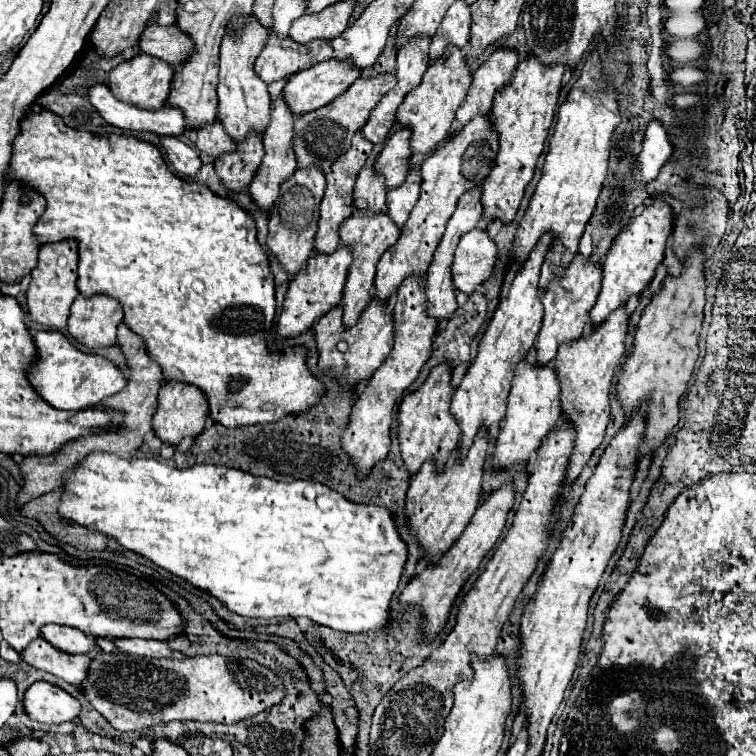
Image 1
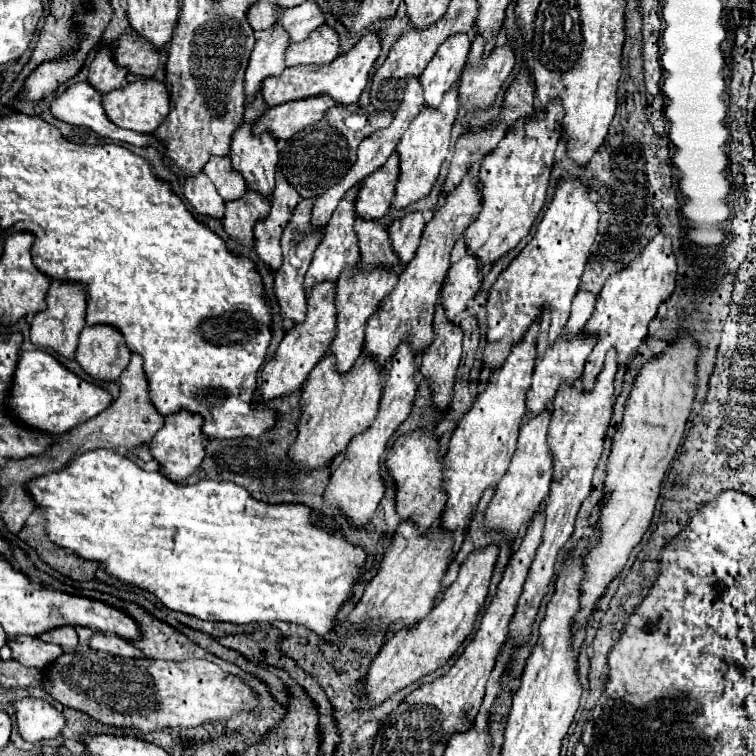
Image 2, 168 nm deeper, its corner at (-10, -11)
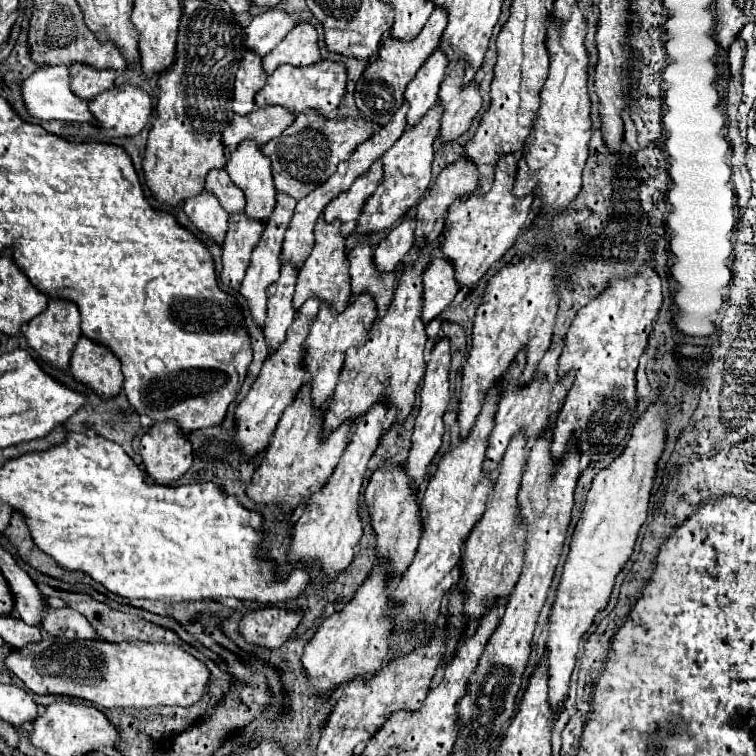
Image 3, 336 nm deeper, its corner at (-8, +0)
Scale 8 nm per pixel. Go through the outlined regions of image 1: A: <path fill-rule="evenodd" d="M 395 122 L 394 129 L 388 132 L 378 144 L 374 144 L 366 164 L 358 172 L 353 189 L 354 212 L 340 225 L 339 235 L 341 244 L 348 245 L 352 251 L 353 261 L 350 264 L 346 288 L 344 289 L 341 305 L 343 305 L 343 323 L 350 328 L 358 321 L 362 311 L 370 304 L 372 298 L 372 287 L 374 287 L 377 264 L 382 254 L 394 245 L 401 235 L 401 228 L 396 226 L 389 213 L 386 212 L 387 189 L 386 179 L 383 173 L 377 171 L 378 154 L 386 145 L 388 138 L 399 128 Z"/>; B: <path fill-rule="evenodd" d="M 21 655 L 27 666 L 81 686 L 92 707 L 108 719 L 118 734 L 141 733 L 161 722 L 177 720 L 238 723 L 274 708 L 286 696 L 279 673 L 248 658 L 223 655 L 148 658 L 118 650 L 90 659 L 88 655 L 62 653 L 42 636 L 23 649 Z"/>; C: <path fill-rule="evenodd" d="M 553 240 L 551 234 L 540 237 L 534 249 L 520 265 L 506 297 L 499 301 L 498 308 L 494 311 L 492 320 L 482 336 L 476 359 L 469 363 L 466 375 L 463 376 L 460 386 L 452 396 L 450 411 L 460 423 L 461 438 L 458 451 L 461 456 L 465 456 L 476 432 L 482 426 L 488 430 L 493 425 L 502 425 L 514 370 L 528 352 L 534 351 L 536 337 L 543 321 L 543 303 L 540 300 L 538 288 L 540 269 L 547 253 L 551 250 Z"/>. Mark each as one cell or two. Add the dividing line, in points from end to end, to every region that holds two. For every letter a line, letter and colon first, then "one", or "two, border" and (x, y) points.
A: two, border (355, 208), (370, 210), (385, 211)
B: two, border (92, 659), (88, 675), (81, 685)
C: one

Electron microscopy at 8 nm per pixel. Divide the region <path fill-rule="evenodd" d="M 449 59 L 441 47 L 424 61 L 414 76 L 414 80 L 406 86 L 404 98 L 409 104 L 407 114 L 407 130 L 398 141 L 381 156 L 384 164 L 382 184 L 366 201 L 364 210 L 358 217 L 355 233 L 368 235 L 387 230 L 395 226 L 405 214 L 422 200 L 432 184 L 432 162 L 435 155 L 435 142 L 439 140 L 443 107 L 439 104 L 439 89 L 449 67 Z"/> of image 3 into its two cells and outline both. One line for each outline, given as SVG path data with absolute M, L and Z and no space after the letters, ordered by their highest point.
M441 47L424 61L414 76L414 80L406 86L404 98L409 104L407 128L413 127L428 111L439 102L439 89L449 67L449 59Z
M437 102L416 125L407 128L398 141L381 156L384 164L382 184L372 193L370 200L366 201L366 206L357 220L356 234L365 236L395 226L428 192L432 184L432 162L435 157L435 142L439 140L442 115L442 104Z

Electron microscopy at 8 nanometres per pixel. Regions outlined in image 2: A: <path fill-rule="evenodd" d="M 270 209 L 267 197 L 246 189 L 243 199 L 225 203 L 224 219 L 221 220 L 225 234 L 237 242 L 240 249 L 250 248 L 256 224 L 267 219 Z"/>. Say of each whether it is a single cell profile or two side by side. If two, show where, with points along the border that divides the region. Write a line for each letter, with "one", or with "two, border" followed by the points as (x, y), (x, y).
A: one

